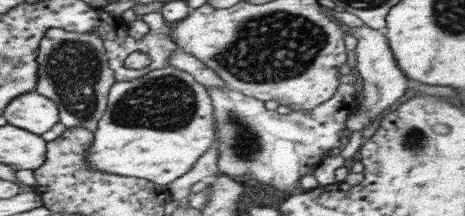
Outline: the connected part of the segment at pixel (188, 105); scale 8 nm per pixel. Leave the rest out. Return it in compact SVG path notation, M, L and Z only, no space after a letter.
M171 66L160 67L159 69L148 71L145 75L140 75L131 81L125 83L113 83L109 89L106 97L106 108L96 123L95 131L92 133L93 141L88 147L86 159L84 159L90 168L95 168L97 171L112 173L120 176L127 176L132 178L146 179L161 186L175 181L177 177L187 173L193 163L207 151L207 148L212 145L214 137L216 136L216 129L214 128L214 107L211 105L210 95L207 90L193 79L186 71L179 71Z

